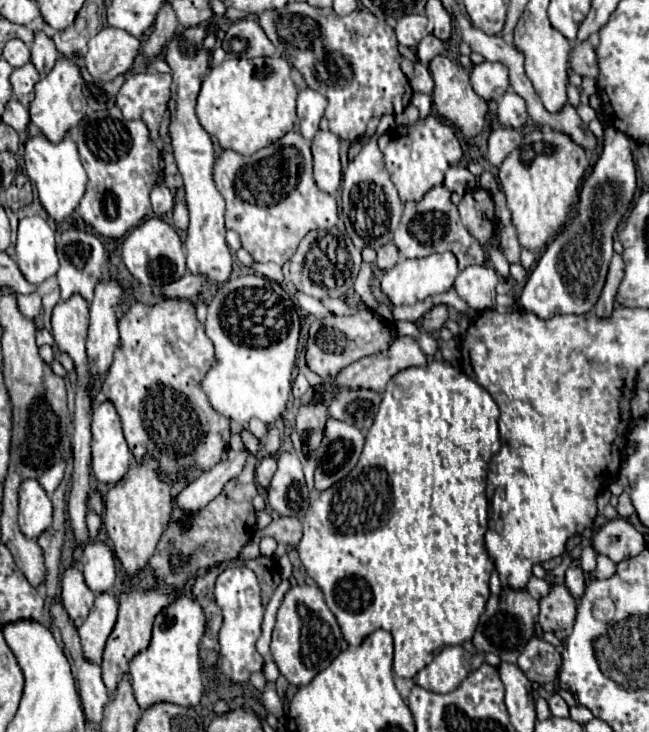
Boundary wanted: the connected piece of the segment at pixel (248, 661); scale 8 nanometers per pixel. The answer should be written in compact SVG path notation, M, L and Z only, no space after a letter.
M246 566L226 568L216 580L214 596L216 596L218 606L224 612L224 624L222 624L220 636L218 636L218 640L220 640L218 668L222 670L222 674L230 682L248 684L250 676L264 668L264 658L256 650L256 640L260 638L260 632L262 632L260 626L262 626L262 616L264 616L264 608L262 608L262 602L260 602L258 578Z

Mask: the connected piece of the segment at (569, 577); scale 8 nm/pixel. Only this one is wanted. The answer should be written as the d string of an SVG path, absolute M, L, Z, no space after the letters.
M576 560L568 570L566 570L566 578L564 578L564 584L568 588L568 592L572 592L572 596L578 600L582 594L584 594L584 588L586 588L586 576L580 568L580 560Z

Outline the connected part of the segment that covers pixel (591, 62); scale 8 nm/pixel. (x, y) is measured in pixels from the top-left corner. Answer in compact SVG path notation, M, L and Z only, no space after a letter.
M588 40L576 44L570 52L570 68L580 74L580 76L588 76L588 78L596 78L598 76L598 62L596 62L596 52L592 48L592 44Z

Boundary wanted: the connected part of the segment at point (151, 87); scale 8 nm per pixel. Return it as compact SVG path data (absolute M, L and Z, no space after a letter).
M140 72L126 76L122 84L116 104L122 110L126 120L144 120L150 128L152 140L158 136L158 126L162 122L162 114L170 100L170 74L160 72Z

